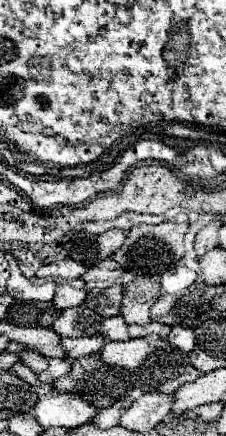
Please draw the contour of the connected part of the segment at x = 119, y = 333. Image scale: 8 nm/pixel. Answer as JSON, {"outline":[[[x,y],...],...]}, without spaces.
{"outline":[[[121,316],[115,318],[105,318],[103,326],[101,326],[101,334],[107,336],[107,340],[129,340],[129,332],[127,332],[127,322]]]}

